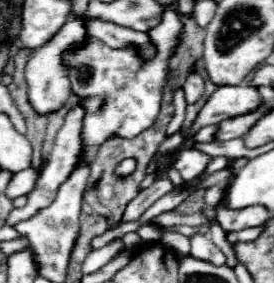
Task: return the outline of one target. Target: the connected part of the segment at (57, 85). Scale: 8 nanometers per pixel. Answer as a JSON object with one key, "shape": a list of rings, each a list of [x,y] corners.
{"shape":[[[69,19],[49,43],[45,43],[43,47],[39,47],[37,51],[31,53],[31,59],[25,65],[25,81],[27,81],[27,99],[29,99],[29,103],[37,115],[49,115],[49,113],[55,113],[55,111],[65,107],[67,97],[71,93],[71,85],[67,79],[69,71],[61,61],[61,53],[67,47],[71,47],[73,43],[83,43],[87,37],[89,35],[85,31],[83,21],[81,19]]]}

